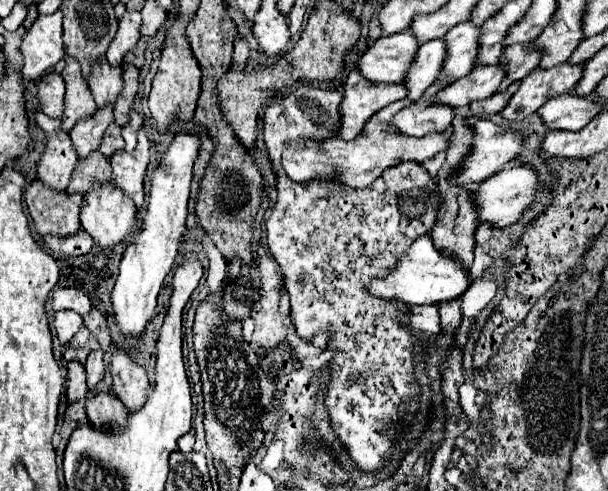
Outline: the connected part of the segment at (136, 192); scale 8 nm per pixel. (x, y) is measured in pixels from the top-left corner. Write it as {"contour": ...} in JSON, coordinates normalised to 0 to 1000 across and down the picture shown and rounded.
{"contour":[[[238,261],[225,273],[225,301],[219,310],[196,305],[183,318],[186,367],[192,379],[222,407],[225,420],[235,415],[235,363],[245,334],[245,281]]]}

